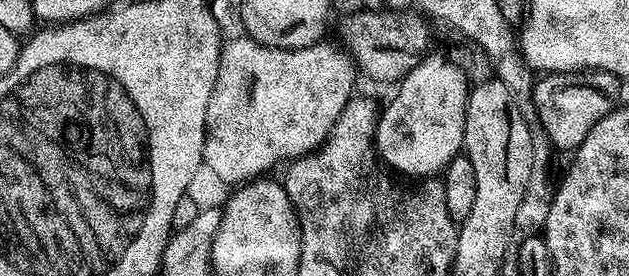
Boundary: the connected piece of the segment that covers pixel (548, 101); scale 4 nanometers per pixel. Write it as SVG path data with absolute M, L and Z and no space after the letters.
M551 73L542 76L533 87L535 111L541 124L541 133L548 137L554 150L577 150L583 139L591 135L591 127L595 127L599 119L606 117L611 108L609 97L603 90L596 89L585 81L576 81L577 79L573 75Z

